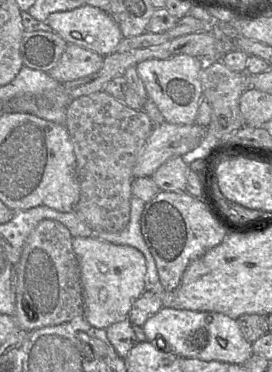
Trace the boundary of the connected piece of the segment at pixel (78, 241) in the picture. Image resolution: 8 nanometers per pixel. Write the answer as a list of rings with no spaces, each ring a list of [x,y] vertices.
[[[96,236],[74,237],[72,248],[76,255],[84,299],[84,318],[95,328],[106,329],[128,318],[130,309],[145,287],[146,261],[136,248],[116,245]]]

